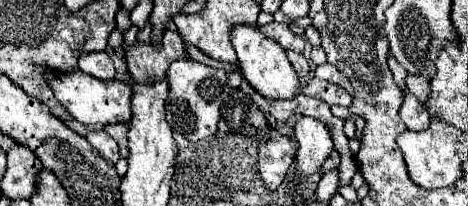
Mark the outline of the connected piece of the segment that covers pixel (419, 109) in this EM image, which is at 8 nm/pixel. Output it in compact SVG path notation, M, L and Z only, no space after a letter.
M412 94L404 96L404 104L400 108L400 118L410 130L416 130L416 132L426 130L426 126L430 124L430 116L428 116L426 108Z

